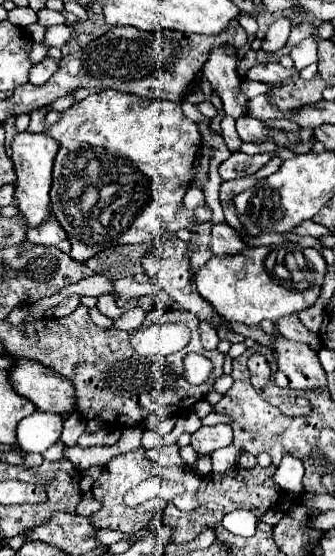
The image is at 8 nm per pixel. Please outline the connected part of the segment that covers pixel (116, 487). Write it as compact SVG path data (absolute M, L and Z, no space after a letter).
M138 449L136 452L127 452L122 455L110 459L100 477L94 481L92 485L92 493L94 497L102 503L102 509L96 511L94 515L90 515L90 523L94 523L94 527L106 527L106 529L114 529L120 531L124 535L136 535L140 529L144 529L148 525L148 521L154 516L163 514L168 504L162 497L152 497L142 505L124 505L122 497L128 491L128 487L136 485L136 481L144 481L150 477L150 459L145 455L145 449Z

